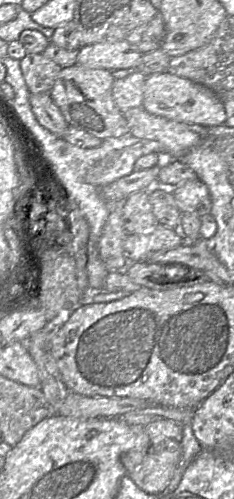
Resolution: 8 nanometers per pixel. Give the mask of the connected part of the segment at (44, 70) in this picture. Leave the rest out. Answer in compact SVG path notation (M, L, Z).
M28 54L20 67L30 94L49 93L61 67L43 54Z

